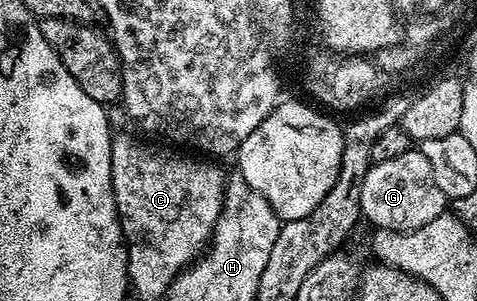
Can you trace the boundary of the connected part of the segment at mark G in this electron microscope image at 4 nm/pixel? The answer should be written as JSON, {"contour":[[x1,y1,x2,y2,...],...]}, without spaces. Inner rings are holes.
{"contour":[[412,150,400,154,398,158,389,158,389,162,372,164,365,174,365,182,361,182,362,219,368,220,375,228,403,232,417,230,438,215,446,213,448,208,447,195,441,190,441,186,437,186,437,182,433,182,433,169,430,168,429,158,425,158,422,150]]}

